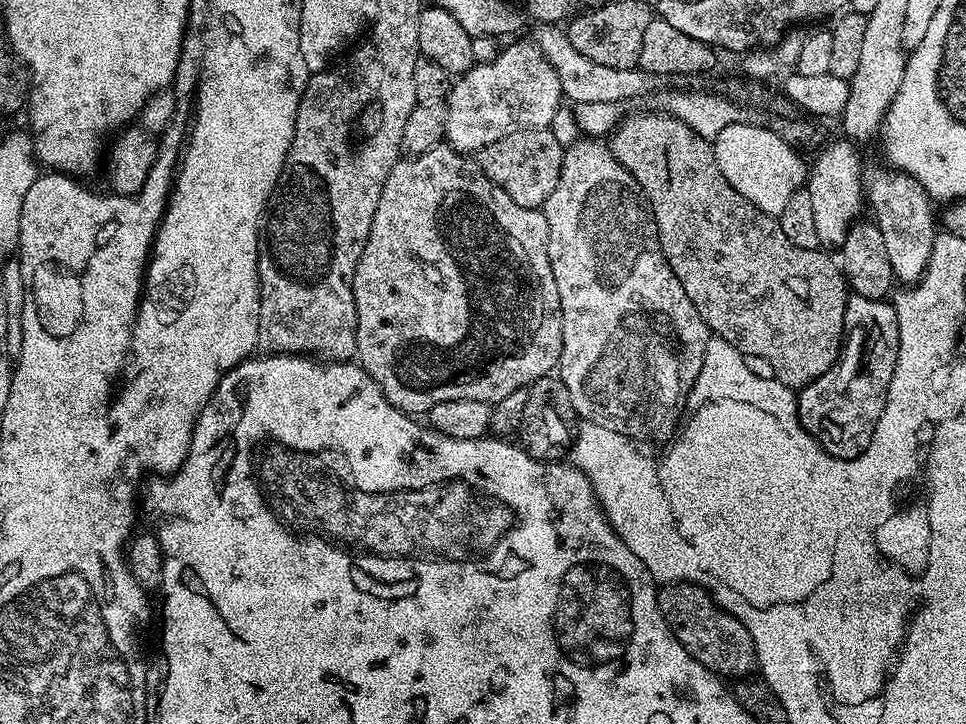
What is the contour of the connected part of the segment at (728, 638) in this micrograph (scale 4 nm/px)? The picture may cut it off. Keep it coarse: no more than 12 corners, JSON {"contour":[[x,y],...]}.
{"contour":[[666,584],[656,601],[690,658],[721,678],[757,667],[746,626],[708,589]]}

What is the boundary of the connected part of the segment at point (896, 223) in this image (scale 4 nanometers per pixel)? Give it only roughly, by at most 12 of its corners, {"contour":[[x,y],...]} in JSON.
{"contour":[[866,176],[866,204],[901,285],[924,277],[938,222],[914,177]]}

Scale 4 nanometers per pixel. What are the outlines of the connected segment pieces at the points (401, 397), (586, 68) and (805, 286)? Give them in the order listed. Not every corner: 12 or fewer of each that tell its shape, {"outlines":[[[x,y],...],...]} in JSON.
{"outlines":[[[471,155],[397,160],[352,279],[409,414],[549,375],[539,208]],[[537,23],[534,43],[554,66],[563,99],[622,100],[652,92],[639,67],[613,70],[574,50],[559,23]],[[663,110],[610,147],[709,333],[790,389],[840,359],[850,289]]]}

